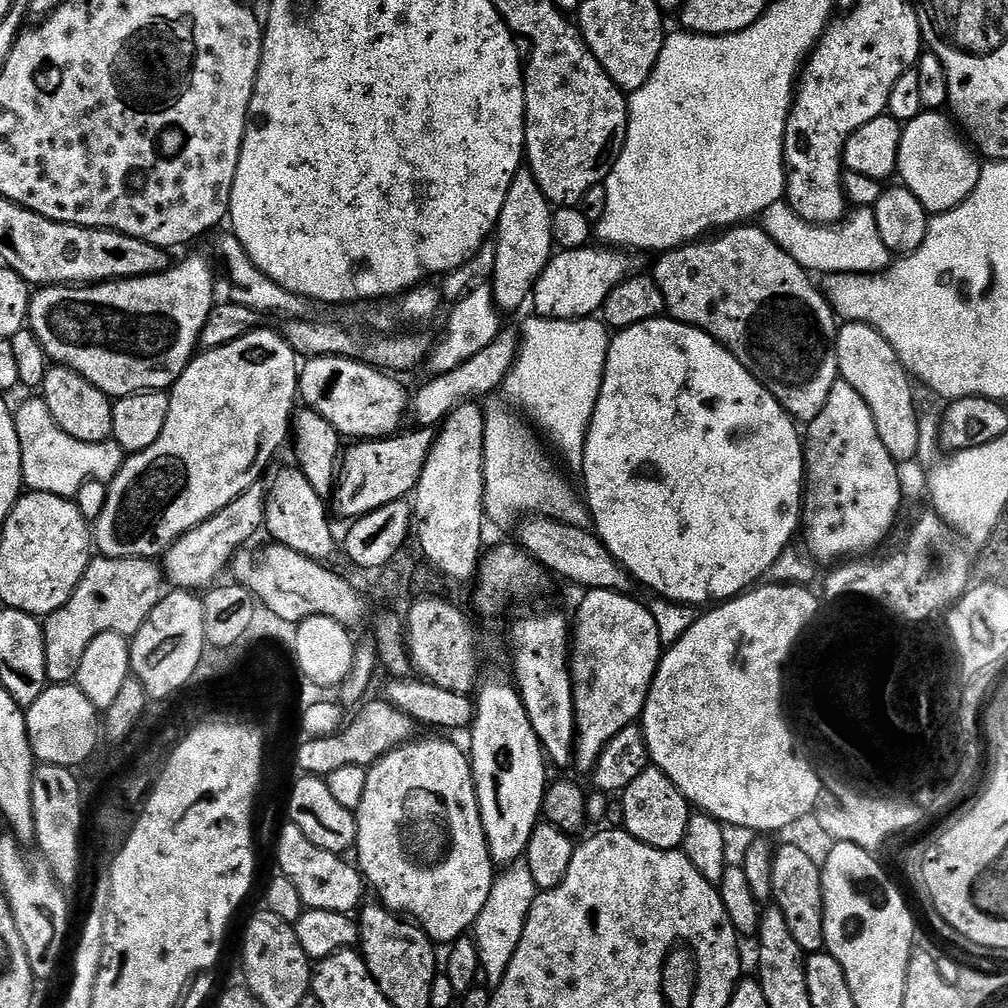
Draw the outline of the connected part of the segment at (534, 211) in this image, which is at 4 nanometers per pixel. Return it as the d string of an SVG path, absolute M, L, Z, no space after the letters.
M526 166L516 172L514 182L506 194L500 223L494 233L496 261L490 287L496 294L496 305L501 313L516 312L532 299L532 291L554 255L552 239L553 205L542 194L534 174Z

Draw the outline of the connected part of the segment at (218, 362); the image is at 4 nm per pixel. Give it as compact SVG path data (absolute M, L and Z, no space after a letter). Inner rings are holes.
M261 326L256 331L246 334L221 348L209 348L193 355L192 361L186 366L184 373L176 379L176 383L170 389L168 398L170 414L166 416L166 426L162 426L162 434L158 434L158 442L154 442L154 446L146 446L146 450L131 453L118 470L118 474L108 484L106 506L102 506L102 514L94 522L95 551L100 556L109 556L115 560L156 560L163 557L166 551L174 546L188 531L192 531L208 519L214 518L223 507L234 502L248 487L261 479L260 475L263 474L264 467L271 462L272 455L283 446L284 439L290 436L290 429L294 424L294 413L298 408L299 395L298 353L294 351L283 334L279 331L271 332L267 326Z

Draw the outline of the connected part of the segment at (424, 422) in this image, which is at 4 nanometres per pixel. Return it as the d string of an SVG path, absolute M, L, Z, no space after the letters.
M502 330L498 338L494 342L490 342L490 346L486 346L486 350L474 354L474 358L470 358L470 362L458 366L458 370L445 376L428 378L428 381L417 392L413 391L410 396L411 419L416 419L415 423L420 426L440 426L459 404L467 404L480 398L476 396L488 396L495 388L497 391L510 374L512 364L516 361L517 351L517 333Z

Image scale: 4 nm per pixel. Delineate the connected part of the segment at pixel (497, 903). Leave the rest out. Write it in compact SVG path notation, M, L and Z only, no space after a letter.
M517 862L495 877L490 890L490 898L486 898L486 906L482 906L482 914L478 914L474 925L476 948L480 952L479 965L483 975L488 975L492 986L498 986L514 958L514 950L518 950L518 942L522 942L522 930L526 926L526 918L538 895L534 877L527 863Z

